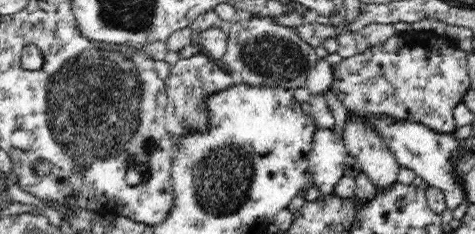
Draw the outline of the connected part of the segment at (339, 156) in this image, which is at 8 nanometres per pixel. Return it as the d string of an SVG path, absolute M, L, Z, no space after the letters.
M317 129L308 154L308 170L322 194L333 194L336 183L346 175L346 152L343 139L333 129Z

